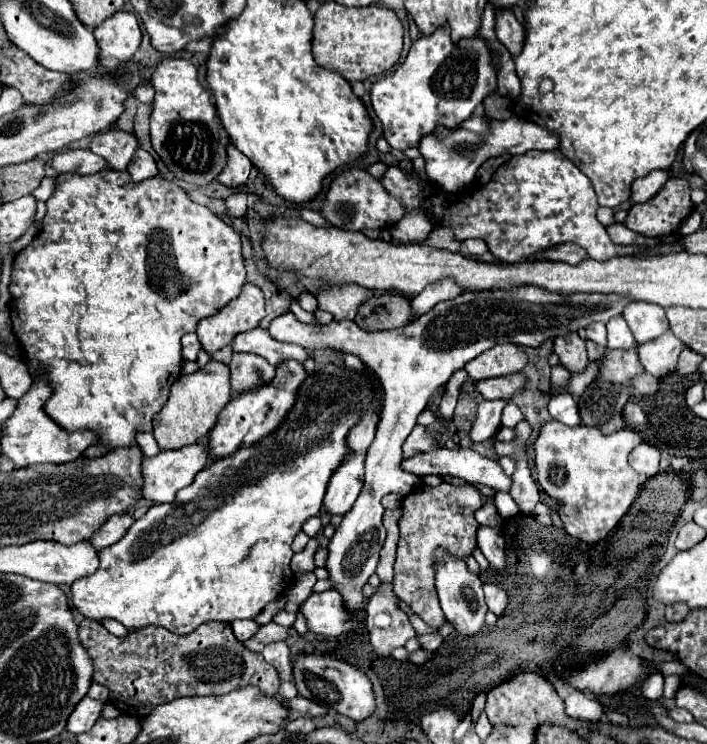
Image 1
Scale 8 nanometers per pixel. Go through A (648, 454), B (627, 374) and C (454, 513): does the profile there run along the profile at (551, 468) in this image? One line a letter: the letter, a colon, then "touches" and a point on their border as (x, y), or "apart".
A: touches (630, 464)
B: touches (600, 430)
C: apart

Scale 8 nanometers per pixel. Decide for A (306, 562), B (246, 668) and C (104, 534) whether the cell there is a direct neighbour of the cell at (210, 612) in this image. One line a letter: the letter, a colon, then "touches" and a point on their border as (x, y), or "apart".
A: touches (290, 566)
B: touches (179, 634)
C: touches (119, 539)

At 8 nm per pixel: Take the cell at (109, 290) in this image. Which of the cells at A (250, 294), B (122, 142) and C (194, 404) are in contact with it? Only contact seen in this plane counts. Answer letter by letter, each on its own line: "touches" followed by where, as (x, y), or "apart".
A: touches (221, 307)
B: touches (116, 169)
C: touches (164, 404)

